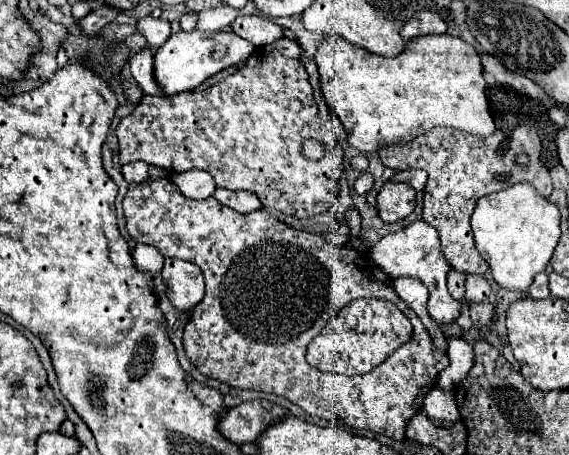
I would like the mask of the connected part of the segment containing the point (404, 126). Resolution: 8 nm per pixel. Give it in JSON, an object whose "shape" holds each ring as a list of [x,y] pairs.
{"shape":[[[329,35],[321,37],[315,63],[319,67],[323,97],[333,107],[333,113],[341,119],[347,131],[347,143],[357,151],[373,153],[395,143],[411,143],[411,139],[431,131],[433,127],[451,127],[479,137],[493,135],[495,131],[495,123],[489,113],[489,101],[485,97],[479,51],[459,37],[423,35],[409,41],[399,57],[381,57],[351,45],[337,35]]]}

